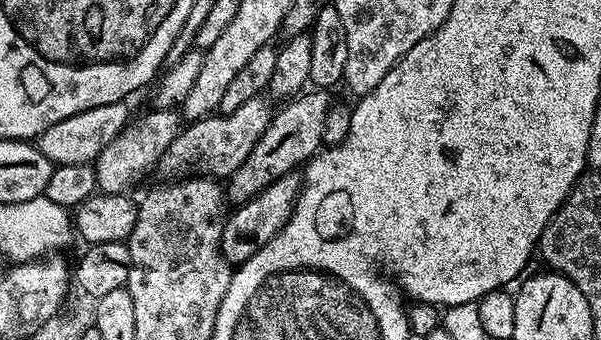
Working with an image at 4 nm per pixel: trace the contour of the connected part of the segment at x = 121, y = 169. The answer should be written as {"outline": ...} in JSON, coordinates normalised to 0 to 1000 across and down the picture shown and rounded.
{"outline":[[[253,318],[251,332],[245,332],[240,344],[220,353],[210,374],[201,382],[178,432],[175,432],[165,462],[158,465],[155,482],[158,512],[161,515],[161,556],[166,568],[211,568],[216,544],[225,544],[250,497],[256,500],[263,488],[265,474],[275,456],[275,444],[281,432],[281,421],[288,421],[288,409],[301,385],[301,344],[290,321],[260,321]]]}

